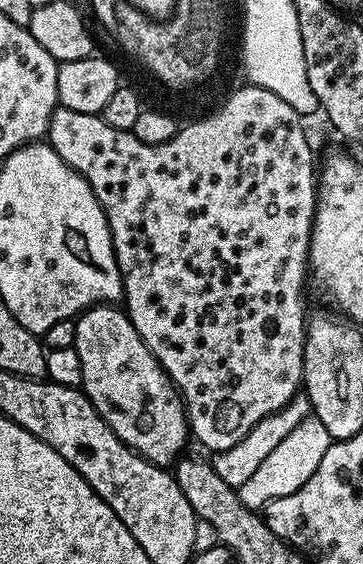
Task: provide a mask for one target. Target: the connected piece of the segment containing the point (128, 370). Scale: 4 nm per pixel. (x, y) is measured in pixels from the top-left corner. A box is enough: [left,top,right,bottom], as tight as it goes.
[73,305,189,467]

